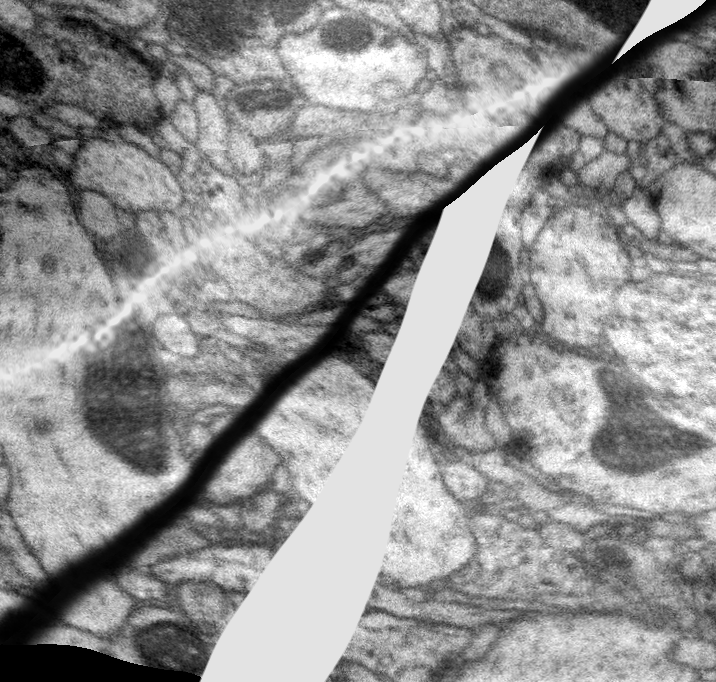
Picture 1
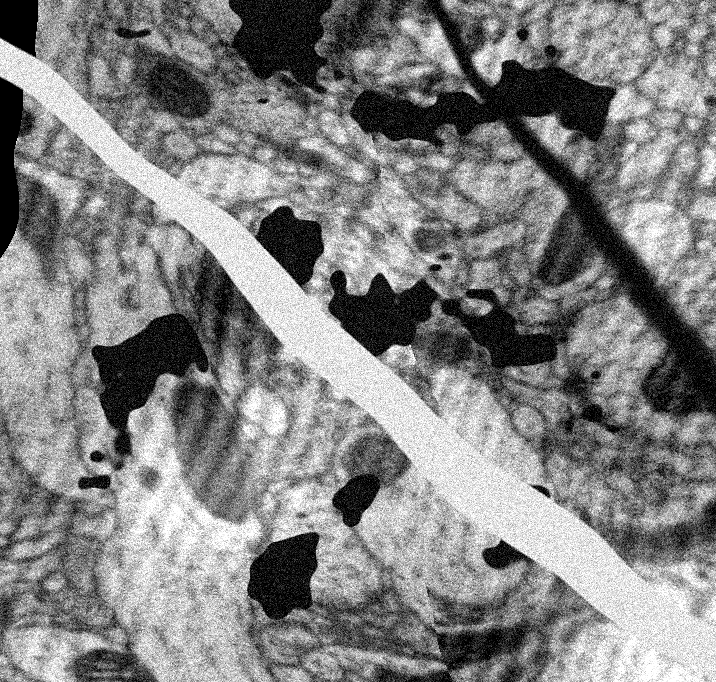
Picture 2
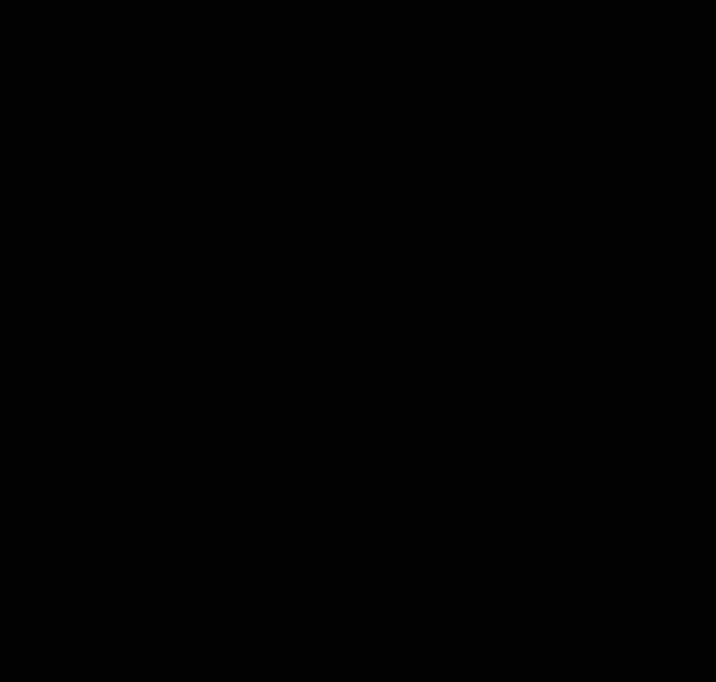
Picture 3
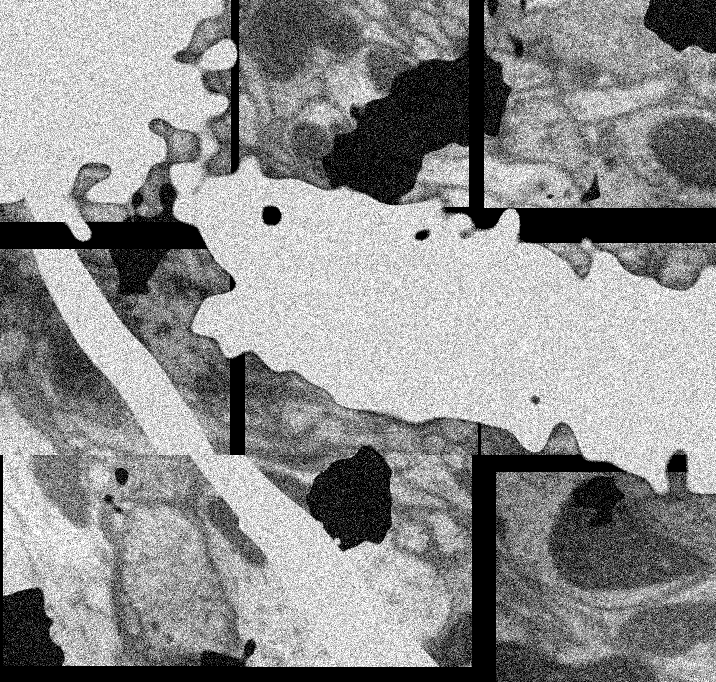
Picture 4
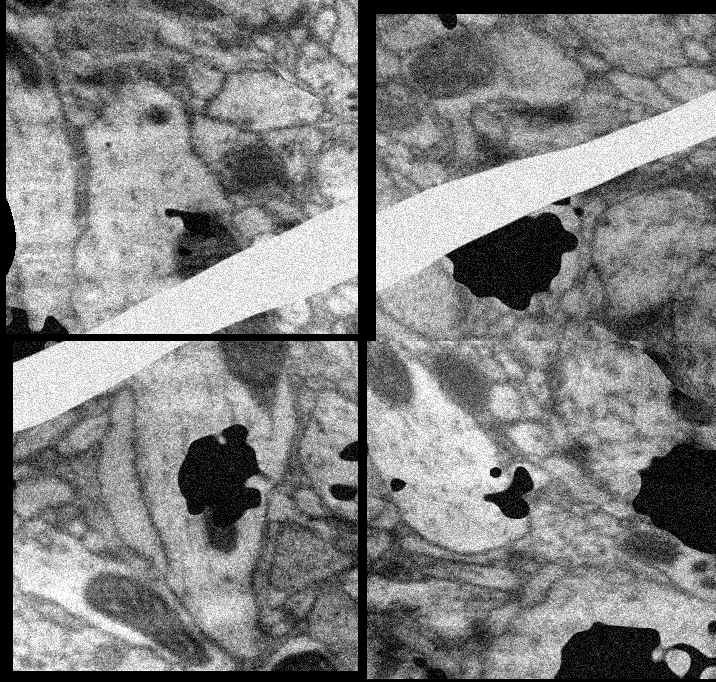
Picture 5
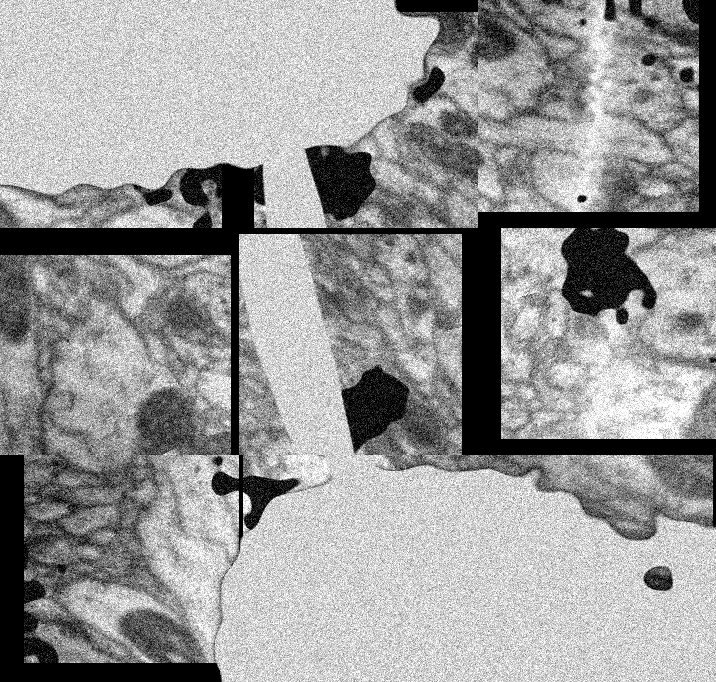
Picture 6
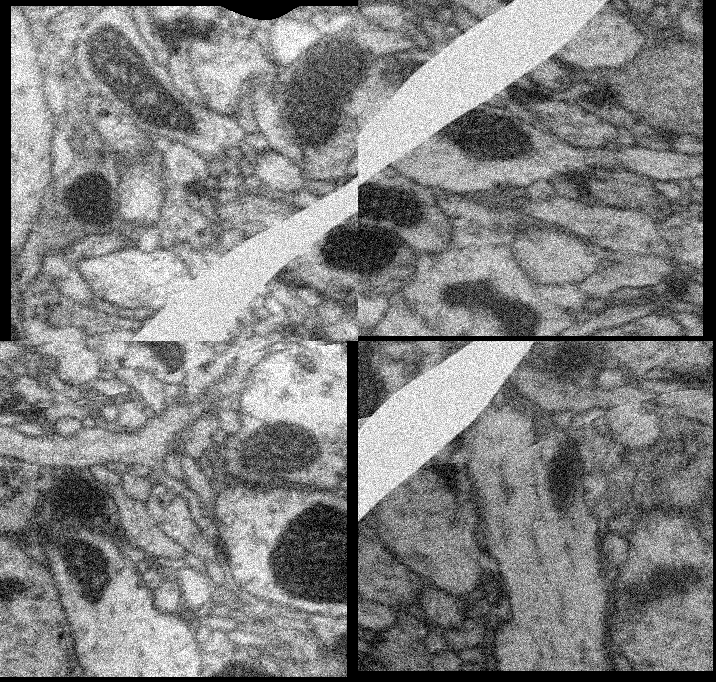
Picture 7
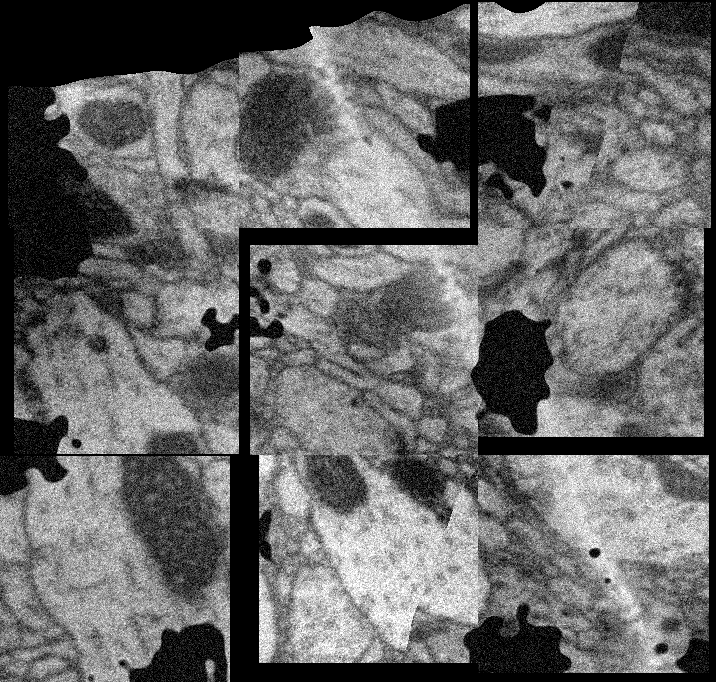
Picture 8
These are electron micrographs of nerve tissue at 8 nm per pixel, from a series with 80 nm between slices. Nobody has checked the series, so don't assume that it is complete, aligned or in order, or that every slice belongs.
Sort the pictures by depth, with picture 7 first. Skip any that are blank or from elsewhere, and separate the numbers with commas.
7, 4, 6, 2, 1, 5, 8

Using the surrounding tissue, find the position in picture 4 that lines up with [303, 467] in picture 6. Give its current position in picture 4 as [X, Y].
[154, 535]

